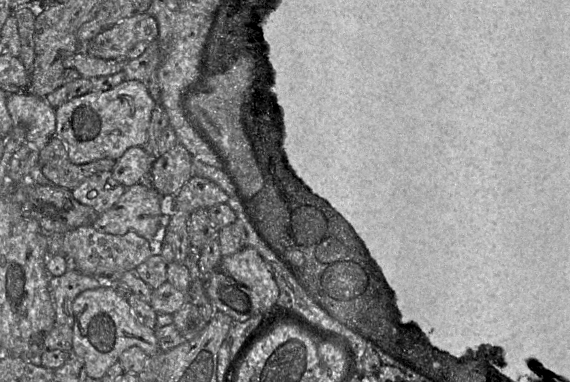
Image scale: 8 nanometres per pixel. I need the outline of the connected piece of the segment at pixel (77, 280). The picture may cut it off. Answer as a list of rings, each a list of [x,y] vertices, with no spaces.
[[[71,263],[70,268],[63,275],[50,277],[49,285],[53,291],[53,307],[56,314],[55,324],[65,325],[70,328],[72,328],[74,324],[74,314],[72,311],[74,299],[85,290],[103,287],[96,277],[80,273],[71,266]]]

